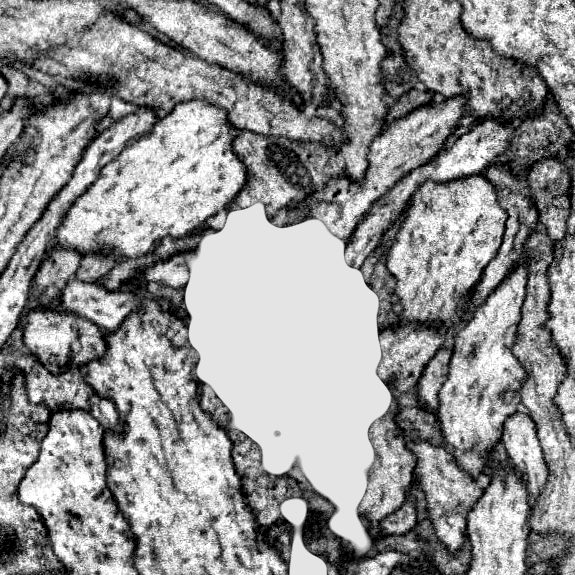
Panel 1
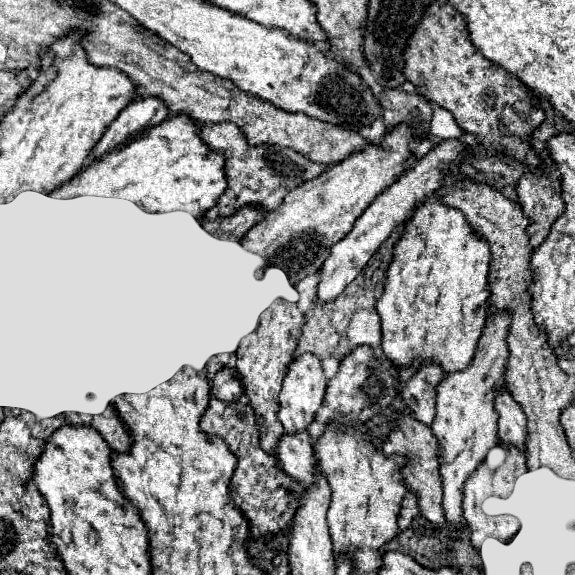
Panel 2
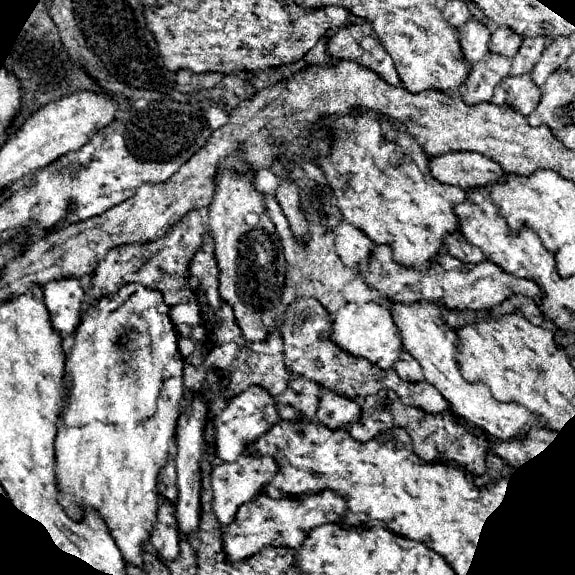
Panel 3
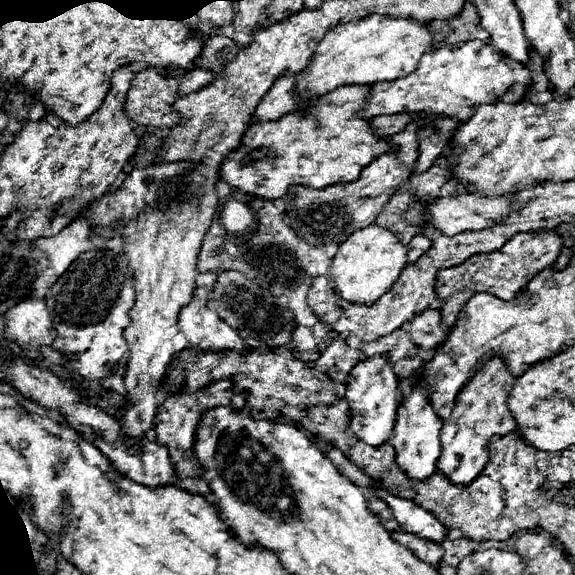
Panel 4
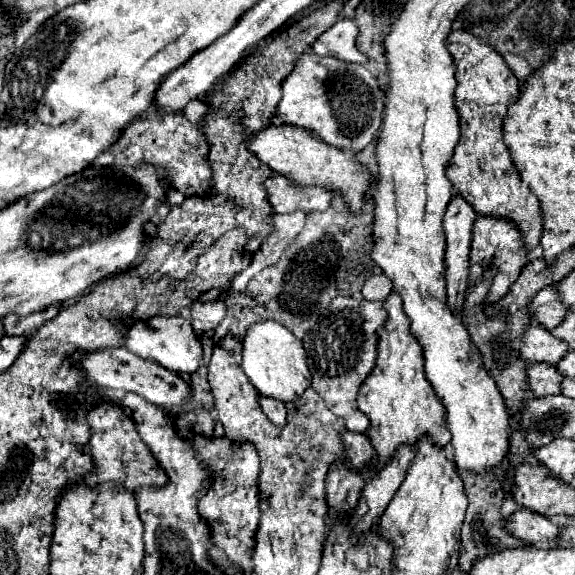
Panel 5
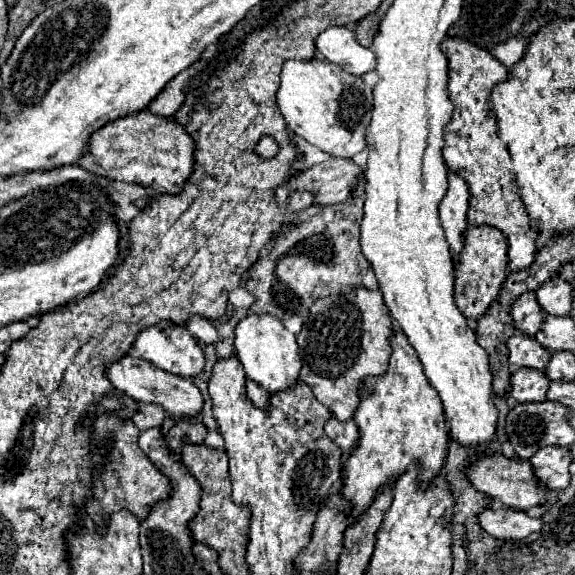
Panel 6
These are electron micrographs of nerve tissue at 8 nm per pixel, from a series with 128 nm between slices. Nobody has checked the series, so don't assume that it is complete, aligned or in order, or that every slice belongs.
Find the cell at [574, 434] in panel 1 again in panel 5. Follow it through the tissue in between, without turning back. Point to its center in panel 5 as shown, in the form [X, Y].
[563, 457]

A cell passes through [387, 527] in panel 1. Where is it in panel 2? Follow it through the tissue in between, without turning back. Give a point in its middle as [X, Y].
[417, 441]

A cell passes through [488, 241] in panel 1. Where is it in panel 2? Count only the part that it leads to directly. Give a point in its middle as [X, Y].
[433, 306]

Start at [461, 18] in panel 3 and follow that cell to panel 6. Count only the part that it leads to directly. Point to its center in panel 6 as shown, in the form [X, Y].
[556, 298]

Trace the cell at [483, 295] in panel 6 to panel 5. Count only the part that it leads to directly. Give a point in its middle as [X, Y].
[498, 242]

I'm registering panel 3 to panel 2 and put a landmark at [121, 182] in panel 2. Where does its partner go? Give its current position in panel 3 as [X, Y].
[106, 365]

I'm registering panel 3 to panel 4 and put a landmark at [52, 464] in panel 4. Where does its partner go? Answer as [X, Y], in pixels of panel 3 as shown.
[4, 208]

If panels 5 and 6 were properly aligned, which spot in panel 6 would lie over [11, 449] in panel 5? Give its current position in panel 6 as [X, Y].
[11, 449]

